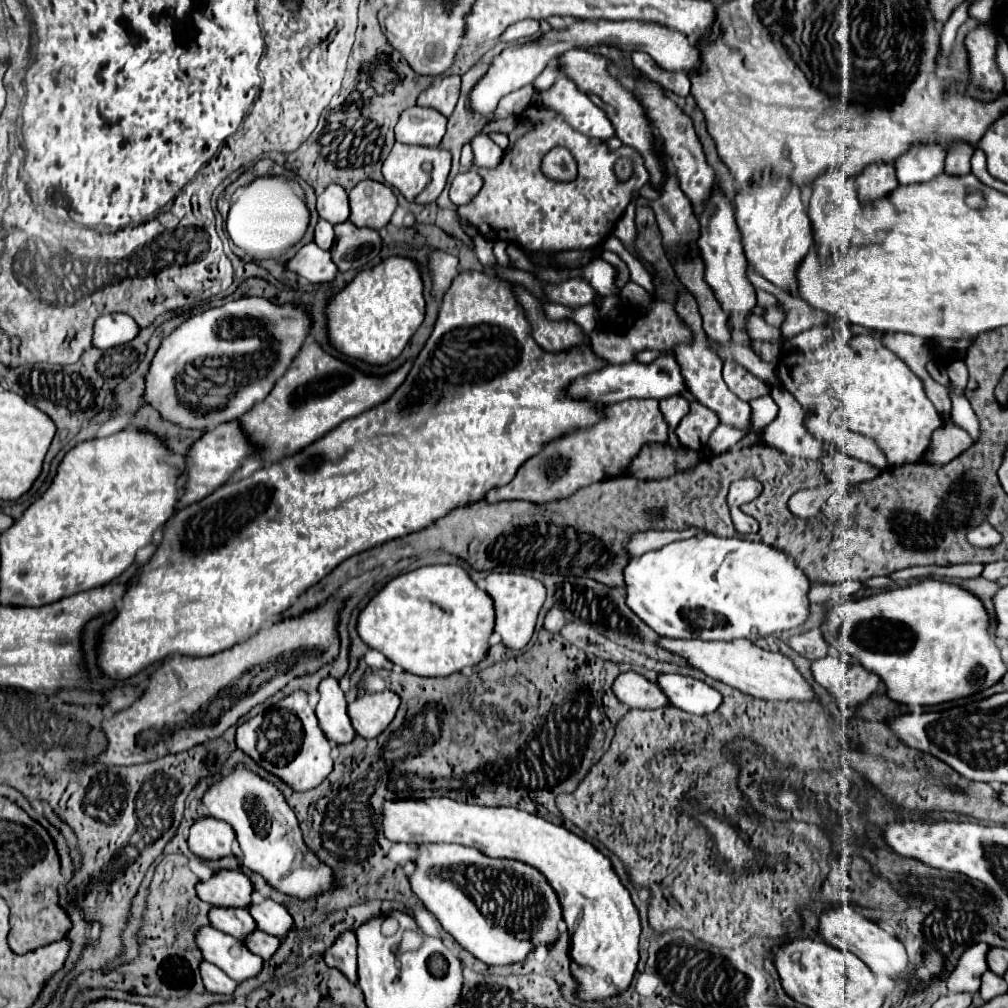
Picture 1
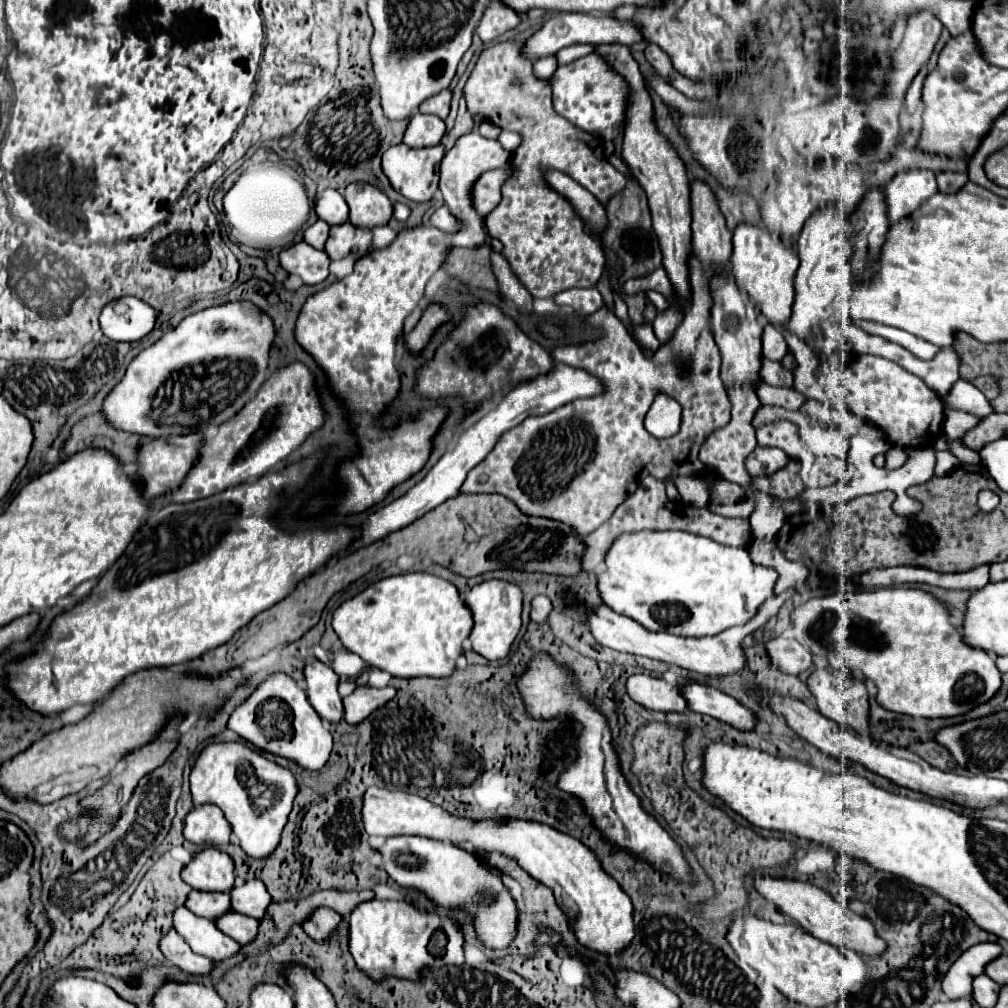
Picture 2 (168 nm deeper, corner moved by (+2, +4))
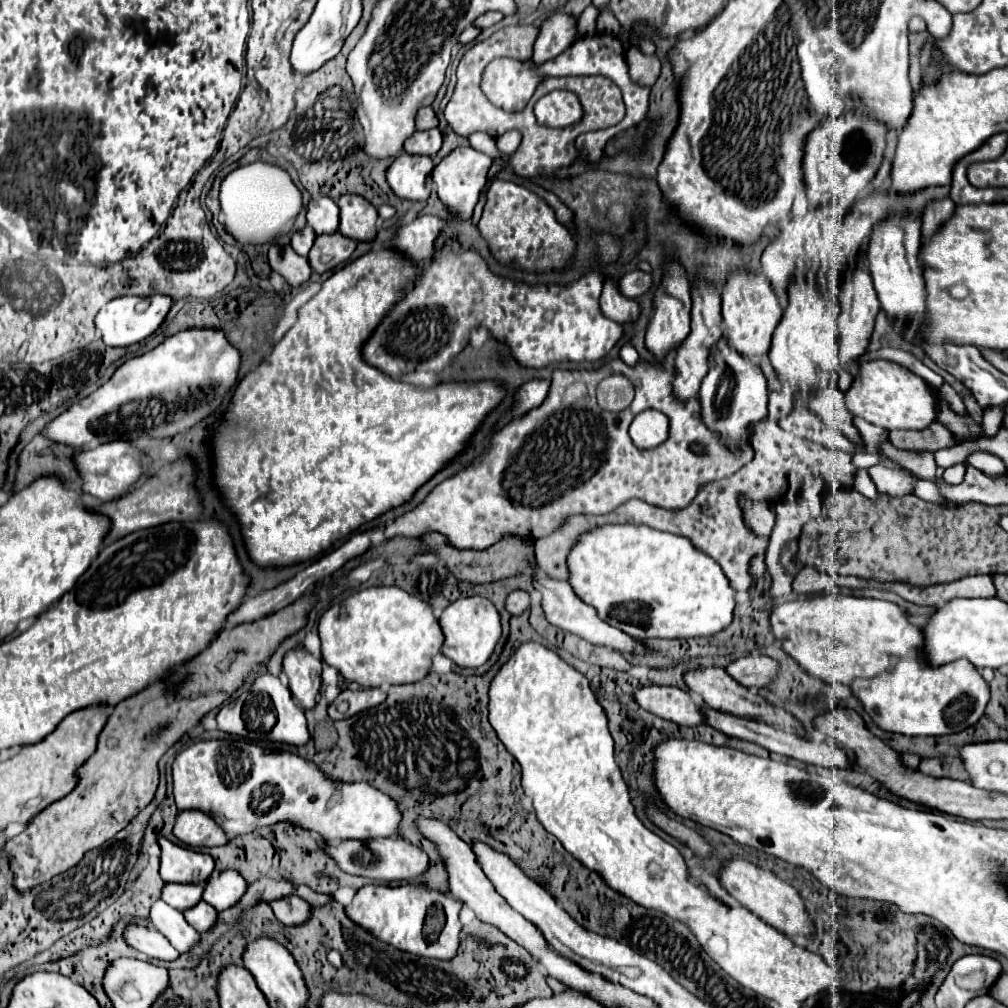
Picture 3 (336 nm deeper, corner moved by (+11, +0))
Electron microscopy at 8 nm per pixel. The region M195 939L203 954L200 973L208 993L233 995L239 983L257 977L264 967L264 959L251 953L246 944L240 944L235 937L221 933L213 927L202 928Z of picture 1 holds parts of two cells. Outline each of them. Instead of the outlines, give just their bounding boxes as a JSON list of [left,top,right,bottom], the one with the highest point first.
[[195,927,264,984],[200,960,238,995]]

